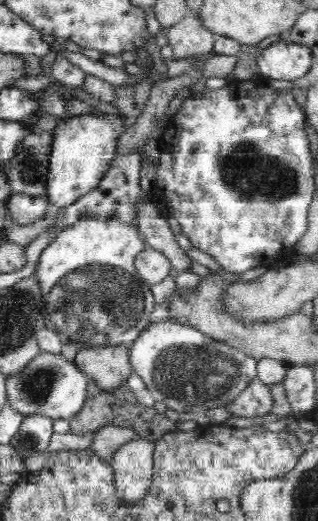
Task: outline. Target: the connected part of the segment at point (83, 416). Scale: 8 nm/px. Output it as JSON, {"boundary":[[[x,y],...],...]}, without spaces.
{"boundary":[[[93,380],[88,381],[87,396],[83,408],[69,421],[69,432],[75,434],[75,436],[83,436],[85,433],[98,431],[104,426],[120,426],[132,428],[139,433],[139,438],[147,441],[156,441],[168,432],[177,431],[178,424],[177,421],[165,417],[165,414],[157,412],[154,406],[148,407],[141,404],[126,383],[113,390],[106,391],[97,386]]]}

